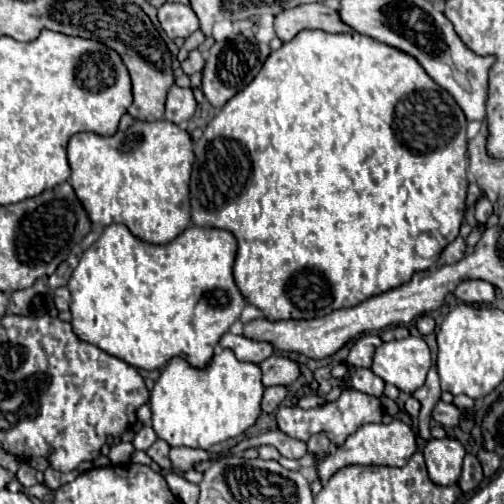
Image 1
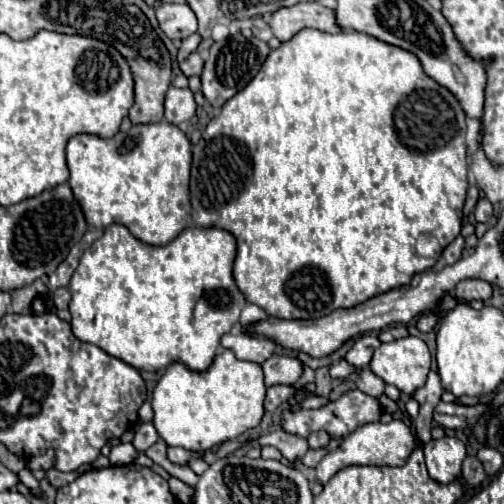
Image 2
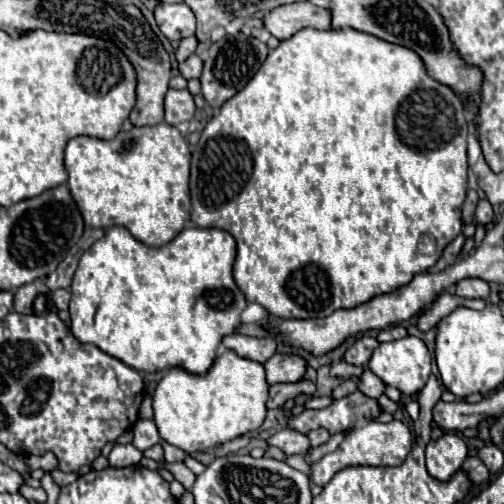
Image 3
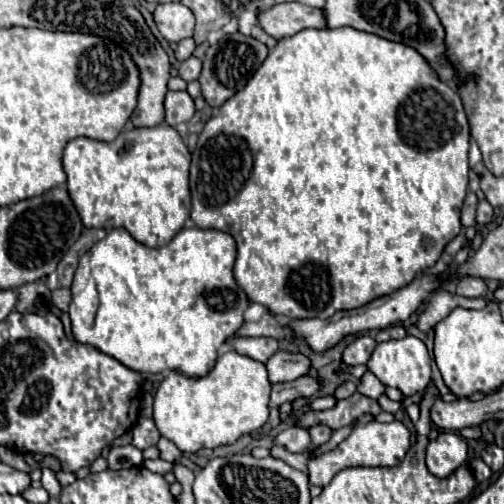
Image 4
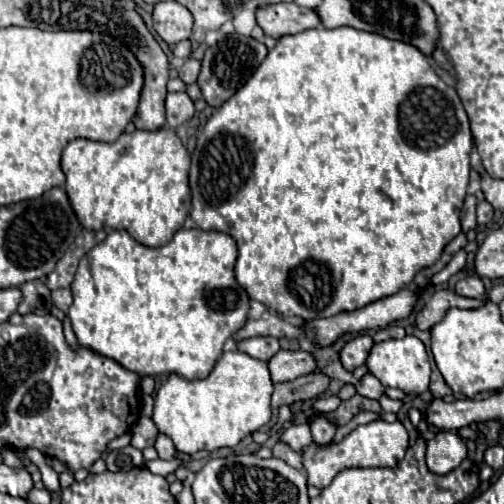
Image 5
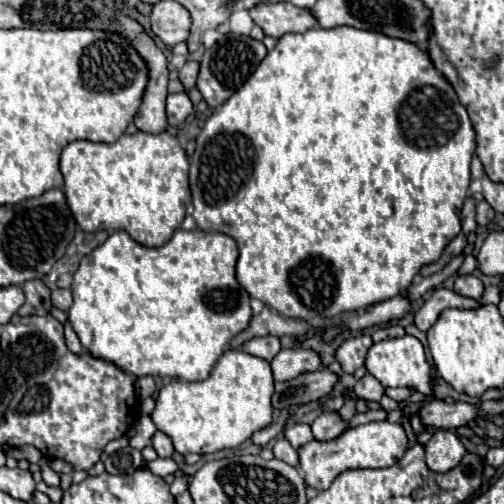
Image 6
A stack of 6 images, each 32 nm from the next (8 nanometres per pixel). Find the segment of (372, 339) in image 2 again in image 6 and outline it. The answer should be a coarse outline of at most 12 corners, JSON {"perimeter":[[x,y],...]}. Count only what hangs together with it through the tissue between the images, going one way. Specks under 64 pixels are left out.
{"perimeter":[[368,334],[348,338],[336,352],[342,370],[354,374],[364,366],[372,346]]}

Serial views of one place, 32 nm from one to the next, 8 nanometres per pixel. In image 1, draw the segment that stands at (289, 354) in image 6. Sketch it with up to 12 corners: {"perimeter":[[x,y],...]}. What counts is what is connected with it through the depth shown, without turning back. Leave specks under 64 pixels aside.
{"perimeter":[[284,356],[260,364],[264,386],[286,386],[300,374]]}

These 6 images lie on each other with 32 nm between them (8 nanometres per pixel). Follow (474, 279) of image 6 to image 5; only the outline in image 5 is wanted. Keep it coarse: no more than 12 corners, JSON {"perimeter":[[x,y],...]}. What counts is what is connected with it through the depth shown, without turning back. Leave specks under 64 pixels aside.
{"perimeter":[[470,274],[458,280],[456,292],[466,298],[486,294],[482,278]]}

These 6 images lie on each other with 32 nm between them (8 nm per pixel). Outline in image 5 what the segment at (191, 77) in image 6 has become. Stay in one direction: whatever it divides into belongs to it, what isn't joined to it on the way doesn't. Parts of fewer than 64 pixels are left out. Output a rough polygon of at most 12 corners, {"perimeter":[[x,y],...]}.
{"perimeter":[[188,58],[180,68],[186,84],[196,82],[200,74],[200,60]]}

